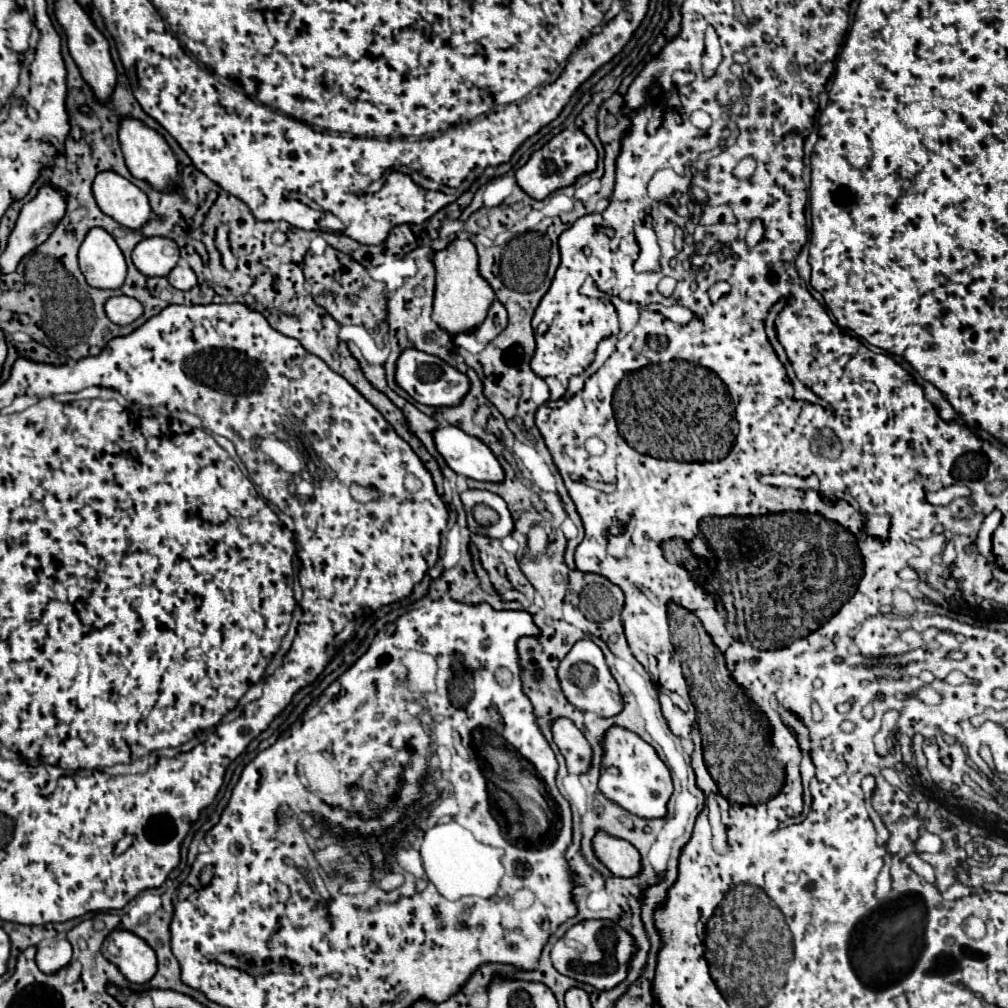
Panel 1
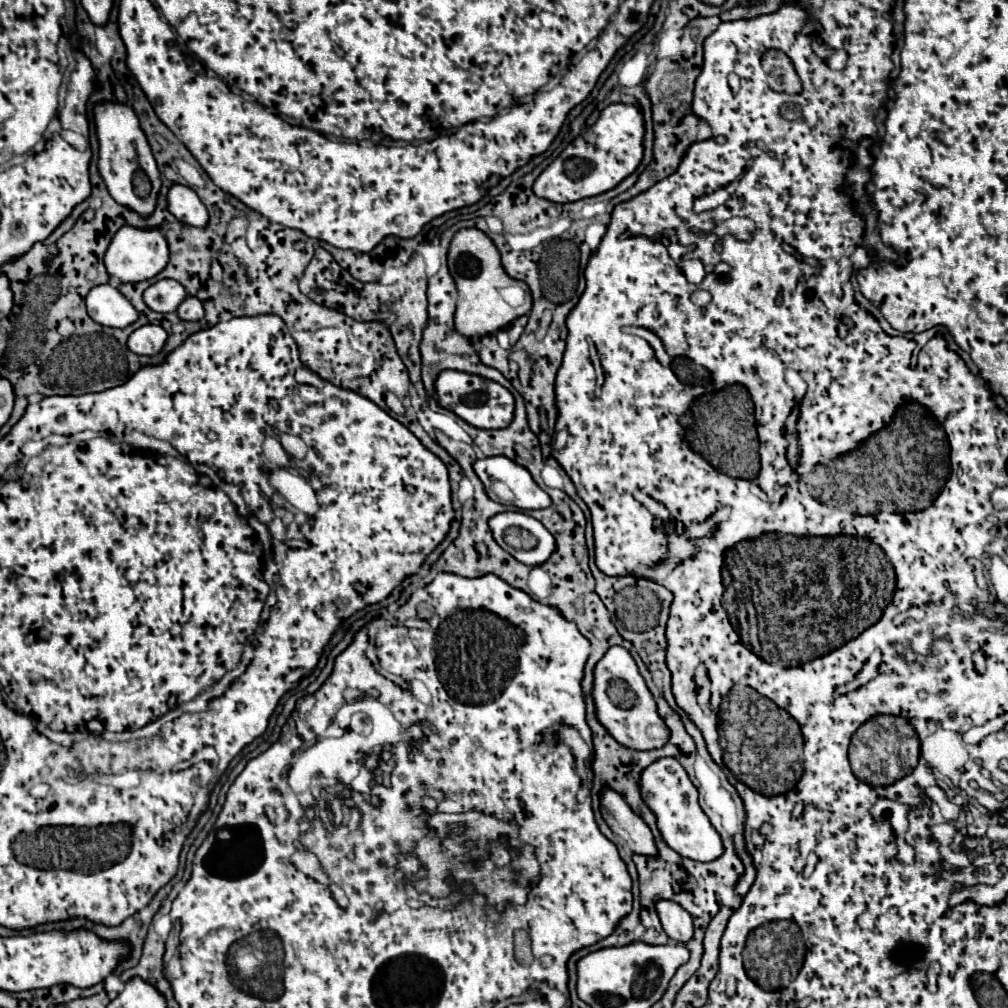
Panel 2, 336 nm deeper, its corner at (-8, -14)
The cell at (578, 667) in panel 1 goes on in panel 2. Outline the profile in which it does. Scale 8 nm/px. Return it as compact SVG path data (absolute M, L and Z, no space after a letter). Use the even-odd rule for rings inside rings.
M612 646L594 668L594 688L592 698L596 704L598 722L622 744L634 750L652 750L668 742L670 732L664 720L656 712L656 702L648 692L644 678L638 672L634 658L628 650Z

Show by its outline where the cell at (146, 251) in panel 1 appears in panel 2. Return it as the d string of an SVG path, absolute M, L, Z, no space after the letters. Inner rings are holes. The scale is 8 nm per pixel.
M158 280L144 290L144 302L154 312L174 312L186 298L186 288L178 280Z

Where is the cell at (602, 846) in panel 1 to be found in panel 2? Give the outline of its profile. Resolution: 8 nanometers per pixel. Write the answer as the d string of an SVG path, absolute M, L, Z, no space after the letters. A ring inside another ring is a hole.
M656 900L656 912L660 916L664 932L674 940L674 942L688 942L694 934L692 926L692 916L680 908L674 900Z

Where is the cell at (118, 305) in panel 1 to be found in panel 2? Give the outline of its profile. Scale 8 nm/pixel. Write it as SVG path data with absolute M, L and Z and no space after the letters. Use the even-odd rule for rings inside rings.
M146 324L138 330L134 330L128 338L128 348L136 354L146 354L146 356L152 356L152 354L158 354L166 342L168 334L162 326L156 326L156 324Z

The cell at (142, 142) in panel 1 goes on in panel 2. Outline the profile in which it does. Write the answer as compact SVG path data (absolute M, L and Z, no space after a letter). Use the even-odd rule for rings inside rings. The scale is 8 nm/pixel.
M174 184L168 190L168 210L182 222L190 226L206 226L208 212L200 202L198 194L190 186Z

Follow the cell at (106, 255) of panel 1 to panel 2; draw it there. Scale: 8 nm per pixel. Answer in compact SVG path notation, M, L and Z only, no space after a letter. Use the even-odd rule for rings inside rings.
M98 284L92 288L86 296L86 306L94 322L110 328L124 328L138 318L136 308L110 284Z

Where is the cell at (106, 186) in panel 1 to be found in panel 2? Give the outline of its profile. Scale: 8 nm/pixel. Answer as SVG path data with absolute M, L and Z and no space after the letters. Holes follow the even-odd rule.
M134 226L120 228L106 250L104 264L108 274L120 278L122 282L140 282L156 276L168 264L168 242L164 240L164 230Z

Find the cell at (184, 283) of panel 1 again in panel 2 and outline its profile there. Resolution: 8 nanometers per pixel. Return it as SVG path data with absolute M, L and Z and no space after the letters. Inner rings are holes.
M186 296L186 300L178 306L176 312L182 320L200 320L204 316L202 302L196 296Z

